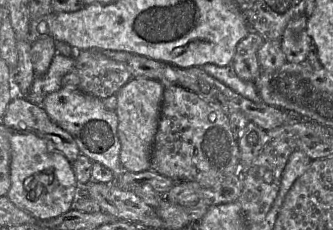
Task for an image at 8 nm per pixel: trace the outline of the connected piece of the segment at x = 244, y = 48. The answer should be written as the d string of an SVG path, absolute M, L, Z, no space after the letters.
M250 31L237 45L232 66L239 78L246 82L254 82L261 72L257 52L264 39L254 31Z

